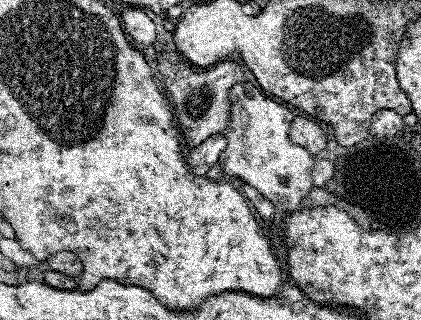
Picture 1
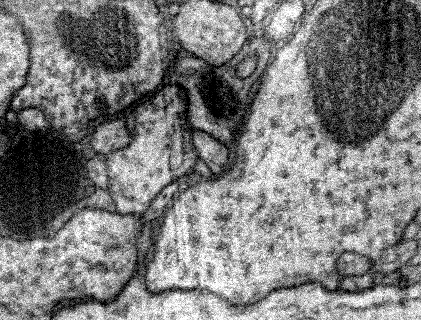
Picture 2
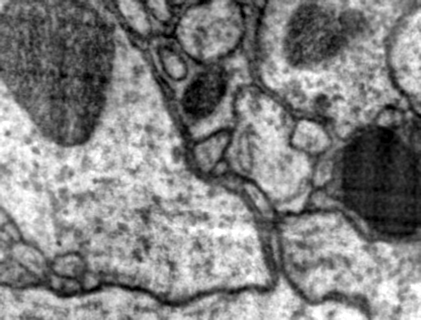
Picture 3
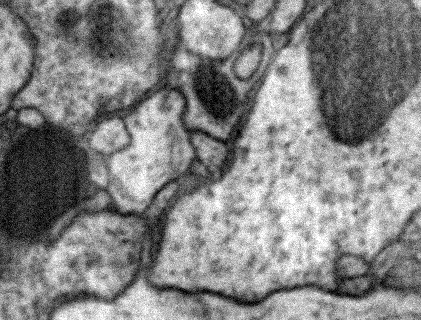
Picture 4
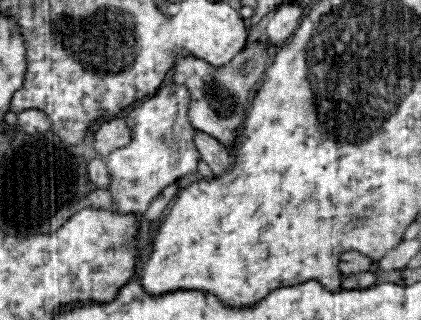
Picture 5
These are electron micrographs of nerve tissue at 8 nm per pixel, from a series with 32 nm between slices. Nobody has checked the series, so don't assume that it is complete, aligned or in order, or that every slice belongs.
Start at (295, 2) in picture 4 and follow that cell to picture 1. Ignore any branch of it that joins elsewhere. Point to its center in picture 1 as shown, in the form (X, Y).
(143, 30)

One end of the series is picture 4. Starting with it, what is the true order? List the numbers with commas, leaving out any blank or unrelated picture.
4, 3, 2, 5, 1

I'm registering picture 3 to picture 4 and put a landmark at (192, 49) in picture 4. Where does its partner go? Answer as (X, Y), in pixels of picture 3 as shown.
(228, 49)

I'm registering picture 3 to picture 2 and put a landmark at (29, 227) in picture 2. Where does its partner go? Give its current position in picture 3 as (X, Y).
(391, 227)

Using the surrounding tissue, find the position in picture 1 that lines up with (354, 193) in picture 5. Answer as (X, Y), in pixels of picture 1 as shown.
(66, 193)

